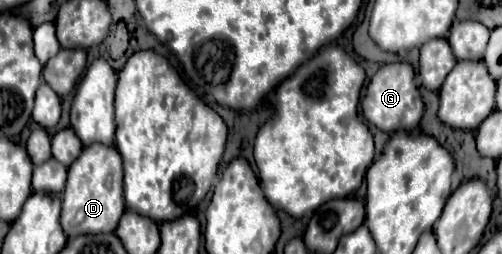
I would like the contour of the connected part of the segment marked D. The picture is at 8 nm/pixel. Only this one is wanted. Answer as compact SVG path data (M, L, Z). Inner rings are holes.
M92 143L82 149L78 159L68 167L68 181L62 193L60 223L68 237L84 233L114 231L120 215L124 213L122 195L122 159L116 147L104 143Z

